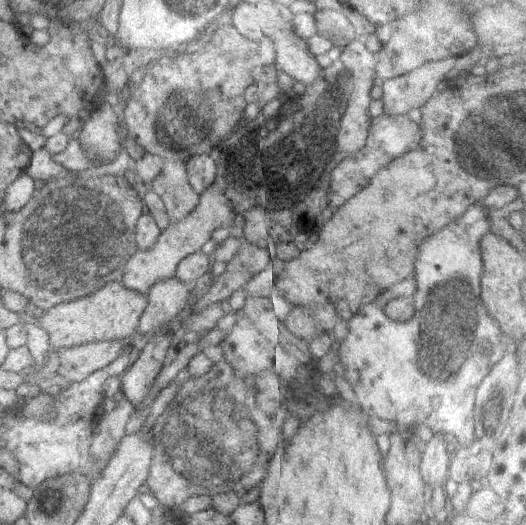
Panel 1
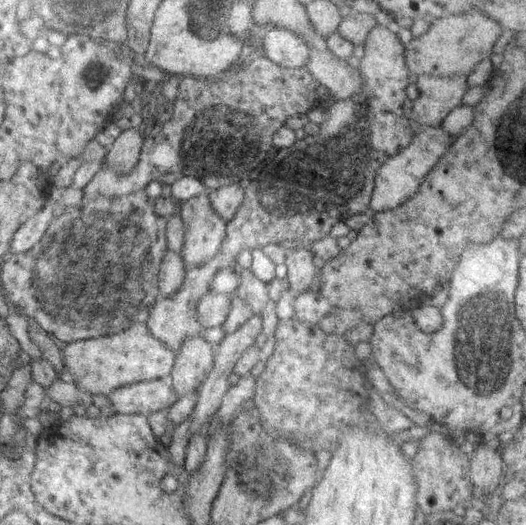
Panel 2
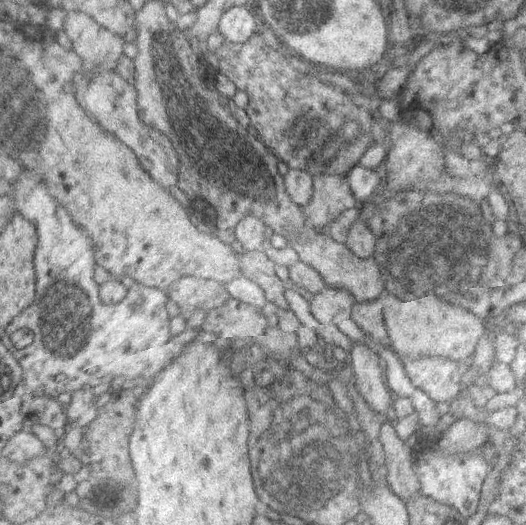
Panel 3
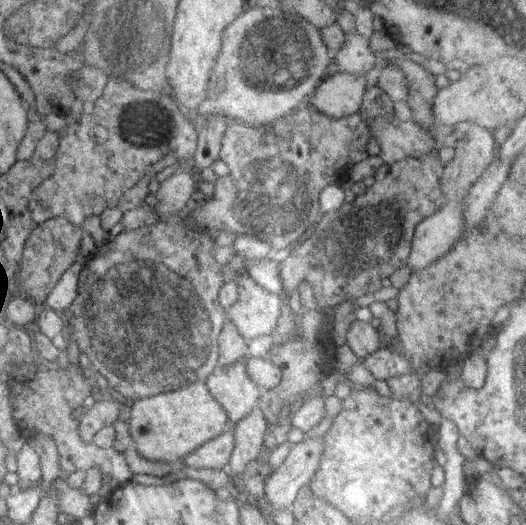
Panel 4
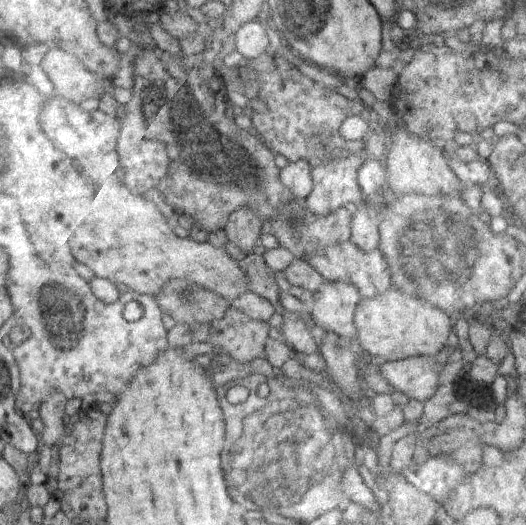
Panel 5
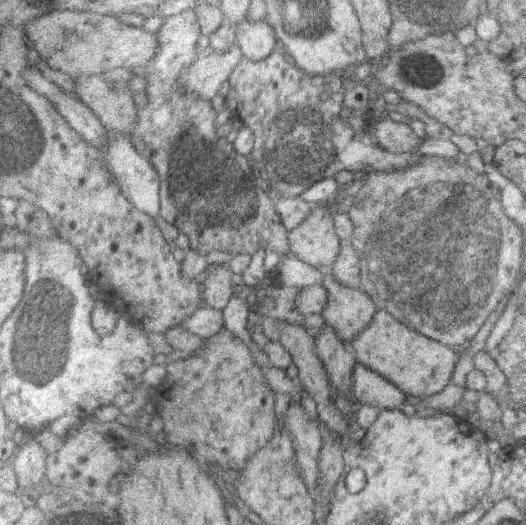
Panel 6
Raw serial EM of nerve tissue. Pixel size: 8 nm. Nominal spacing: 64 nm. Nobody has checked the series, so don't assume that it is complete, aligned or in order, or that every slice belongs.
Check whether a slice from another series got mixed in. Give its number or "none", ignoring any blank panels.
none

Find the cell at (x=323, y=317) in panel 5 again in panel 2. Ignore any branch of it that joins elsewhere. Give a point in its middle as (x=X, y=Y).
(x=191, y=364)

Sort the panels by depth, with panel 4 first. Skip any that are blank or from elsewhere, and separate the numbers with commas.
4, 6, 2, 1, 3, 5

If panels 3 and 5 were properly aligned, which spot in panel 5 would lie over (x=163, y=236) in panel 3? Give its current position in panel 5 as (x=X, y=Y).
(x=146, y=240)

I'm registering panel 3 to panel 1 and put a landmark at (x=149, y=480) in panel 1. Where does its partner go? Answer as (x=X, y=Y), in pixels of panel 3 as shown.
(x=351, y=509)

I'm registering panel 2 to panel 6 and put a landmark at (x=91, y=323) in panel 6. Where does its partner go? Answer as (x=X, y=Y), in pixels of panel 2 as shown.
(x=438, y=329)

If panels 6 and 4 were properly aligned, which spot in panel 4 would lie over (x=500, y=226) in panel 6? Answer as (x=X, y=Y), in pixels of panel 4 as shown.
(x=84, y=308)

